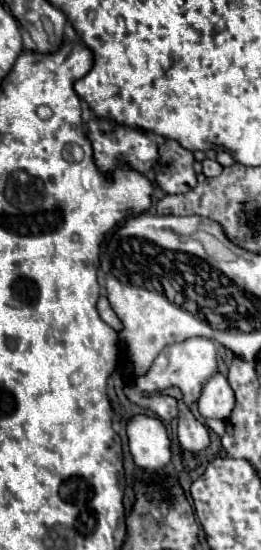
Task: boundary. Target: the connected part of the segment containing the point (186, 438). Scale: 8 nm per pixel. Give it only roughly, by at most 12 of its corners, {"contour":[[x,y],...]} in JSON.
{"contour":[[178,401],[178,441],[198,455],[210,445],[204,423]]}

